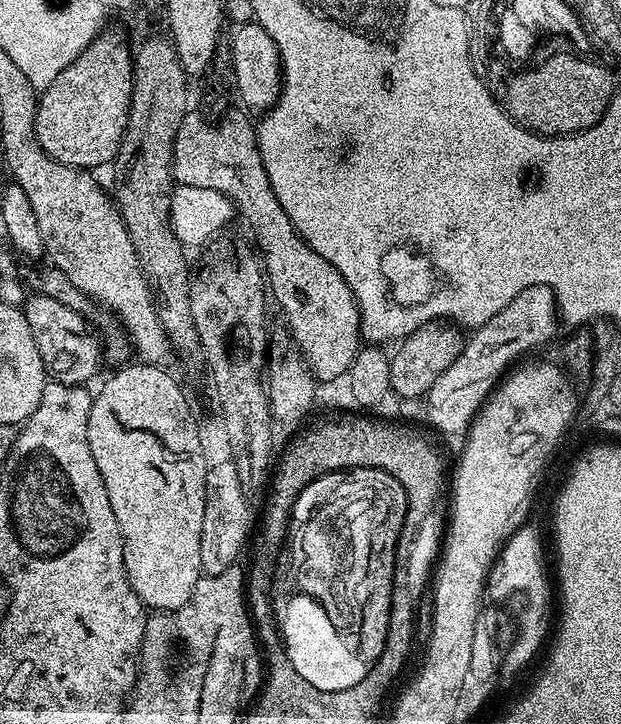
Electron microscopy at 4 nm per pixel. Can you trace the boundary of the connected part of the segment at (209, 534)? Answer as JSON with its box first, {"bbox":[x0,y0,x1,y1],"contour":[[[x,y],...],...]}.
{"bbox":[202,458,254,575],"contour":[[[225,458],[217,464],[215,461],[209,467],[206,474],[206,514],[202,518],[202,569],[207,575],[222,574],[222,570],[241,559],[240,551],[244,543],[246,548],[254,528],[254,516],[252,520],[248,498],[249,493],[239,481],[238,470],[231,459]]]}

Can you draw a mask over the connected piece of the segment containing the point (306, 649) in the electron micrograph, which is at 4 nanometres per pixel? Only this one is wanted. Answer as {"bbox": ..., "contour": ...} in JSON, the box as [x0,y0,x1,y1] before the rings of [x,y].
{"bbox":[273,468,408,691],"contour":[[[350,468],[343,472],[331,472],[319,476],[302,494],[298,494],[298,502],[294,502],[292,523],[288,526],[287,551],[292,551],[292,556],[285,555],[278,568],[279,580],[273,593],[273,610],[279,635],[288,652],[289,660],[294,664],[297,673],[306,679],[310,686],[322,691],[340,691],[352,687],[356,682],[366,678],[374,666],[374,662],[382,654],[383,643],[388,637],[388,615],[390,614],[390,598],[392,597],[392,575],[396,565],[396,543],[400,537],[400,528],[408,513],[408,499],[406,490],[398,478],[392,476],[391,471],[383,468]]]}

